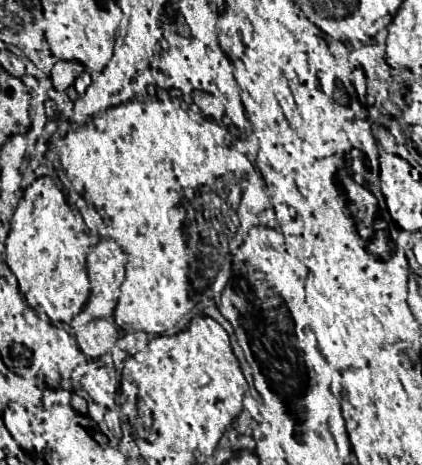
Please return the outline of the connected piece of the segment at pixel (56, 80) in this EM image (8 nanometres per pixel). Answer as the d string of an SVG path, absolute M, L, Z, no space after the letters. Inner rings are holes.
M57 61L51 69L51 79L53 79L53 87L57 91L65 91L73 85L73 81L77 79L77 75L83 71L85 67L79 61Z

